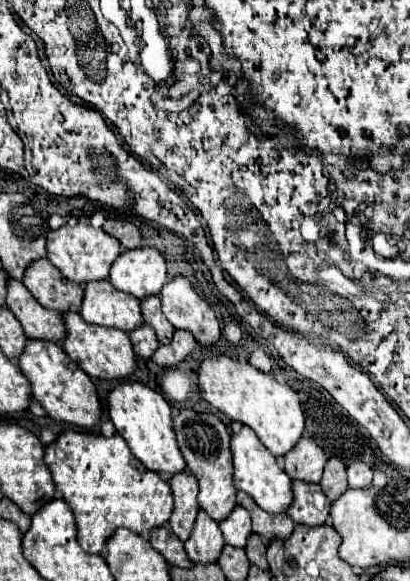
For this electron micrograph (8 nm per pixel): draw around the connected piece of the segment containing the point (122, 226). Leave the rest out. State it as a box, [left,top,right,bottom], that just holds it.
[102,219,142,249]

